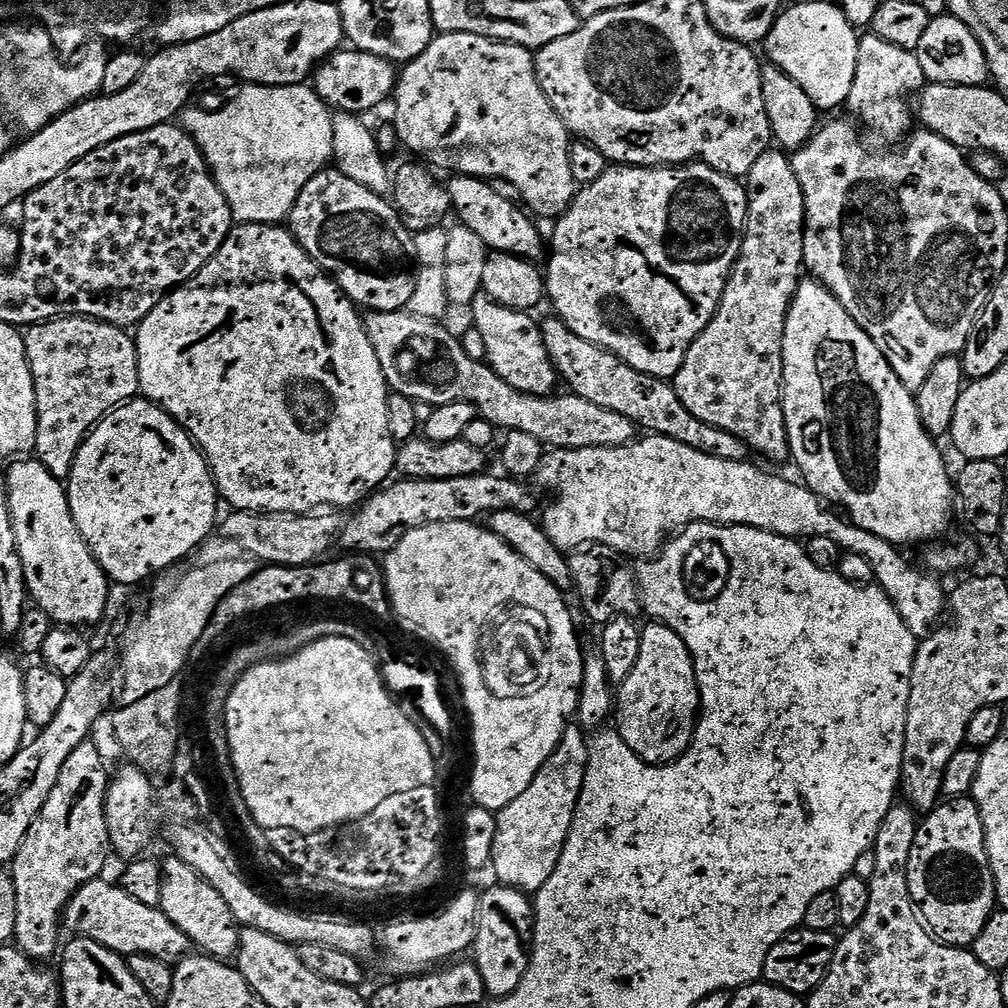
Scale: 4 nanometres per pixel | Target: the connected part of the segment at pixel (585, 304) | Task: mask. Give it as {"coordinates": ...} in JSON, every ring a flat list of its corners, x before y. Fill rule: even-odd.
{"coordinates":[[693,162,677,164,675,166,661,166,658,168,638,168,635,166,609,166,606,174,598,178,598,182,581,187,576,193,576,199,565,210,563,216,555,221,556,229,550,236,550,255,547,257,546,267,546,296,556,307,555,315,578,338,586,338,586,342,594,342,594,346,602,346,607,352,613,352,622,362,634,366,634,370,643,376,671,381,678,374,690,346,706,330,706,326,720,309,720,299,724,287,732,273,732,267,740,253,744,241,744,227,748,221,748,193,745,185,735,176,727,176,714,170,708,164]]}

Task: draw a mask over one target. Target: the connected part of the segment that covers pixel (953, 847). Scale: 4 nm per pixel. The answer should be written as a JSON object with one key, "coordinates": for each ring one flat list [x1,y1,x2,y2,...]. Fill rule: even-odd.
{"coordinates":[[948,798,936,805,931,812,923,817,924,820,916,828,916,837,914,846,910,850,910,862,908,863,908,889,912,895,913,902,916,903,917,909,928,929,936,939,941,940,943,944,949,944,955,948,968,948,982,934,982,926,990,918,992,912,997,911,998,901,996,898,996,883,994,882,994,870,990,866,990,858,986,848,986,834,984,833,984,823,982,814,978,810,976,801,971,798]]}

